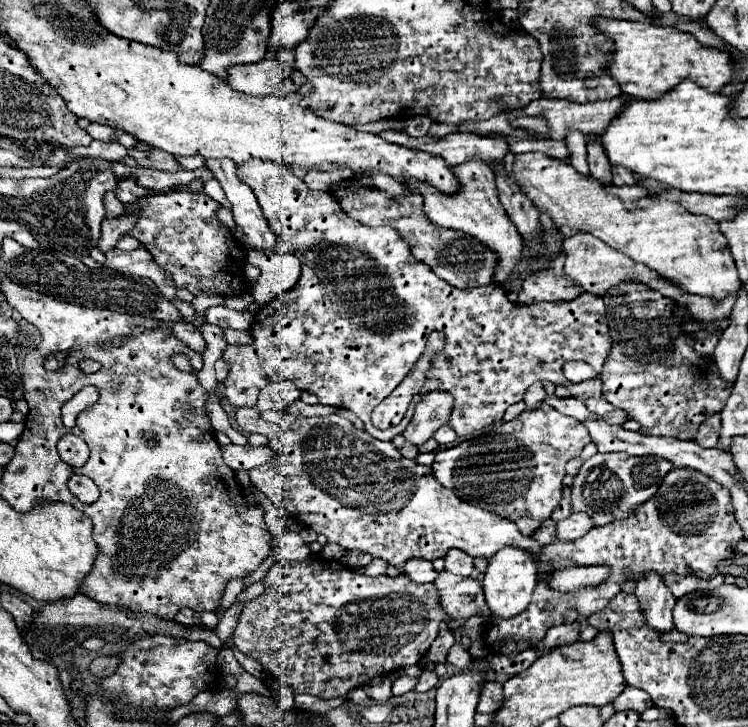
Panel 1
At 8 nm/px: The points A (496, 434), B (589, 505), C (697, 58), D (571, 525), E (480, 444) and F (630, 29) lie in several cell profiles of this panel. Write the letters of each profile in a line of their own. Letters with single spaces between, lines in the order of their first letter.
A E
B
C F
D

